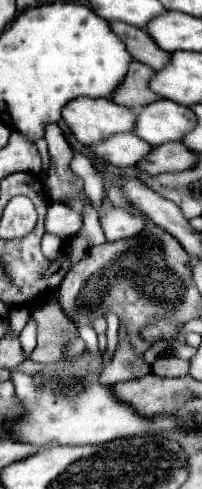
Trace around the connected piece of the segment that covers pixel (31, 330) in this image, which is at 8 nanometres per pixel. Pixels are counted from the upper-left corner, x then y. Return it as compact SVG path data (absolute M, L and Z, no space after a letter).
M30 317L27 325L22 330L20 341L24 352L24 358L27 360L30 352L32 352L37 344L37 324L33 317Z

